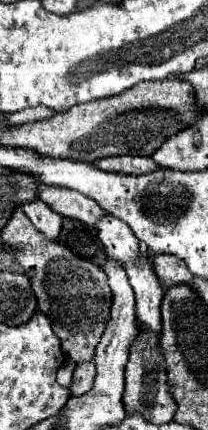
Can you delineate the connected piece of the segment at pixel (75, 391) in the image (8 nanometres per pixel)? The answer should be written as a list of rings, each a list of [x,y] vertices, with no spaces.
[[[93,362],[77,364],[73,380],[69,384],[71,396],[83,396],[85,392],[89,392],[93,386],[93,378],[95,378],[95,364]]]

